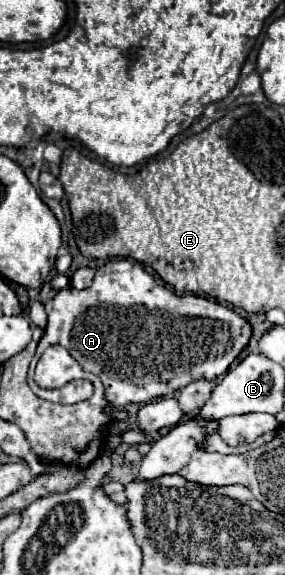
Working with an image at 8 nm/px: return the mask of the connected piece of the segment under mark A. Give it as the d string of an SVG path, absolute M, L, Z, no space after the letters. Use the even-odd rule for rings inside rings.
M113 260L105 266L95 270L95 280L85 290L75 290L67 286L59 290L51 300L45 302L47 310L47 326L43 338L39 340L35 355L28 370L28 384L33 393L49 402L61 404L75 404L79 400L87 400L93 394L93 386L87 380L73 380L63 388L48 390L39 388L34 381L34 372L39 356L53 344L61 344L69 350L69 354L91 374L97 374L103 380L105 396L111 406L127 406L127 404L147 404L149 400L161 396L161 384L169 384L179 376L193 376L215 380L217 376L225 374L239 352L247 346L251 338L251 326L231 308L221 306L219 302L195 294L177 296L171 292L161 280L153 274L145 272L145 268L135 260Z

